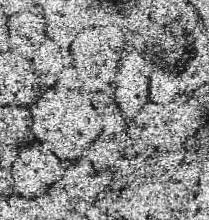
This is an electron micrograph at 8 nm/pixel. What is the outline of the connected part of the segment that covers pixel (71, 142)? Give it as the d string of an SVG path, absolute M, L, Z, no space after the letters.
M62 69L58 73L56 85L42 91L34 107L30 126L31 133L50 145L58 159L74 159L86 151L98 137L102 137L102 119L90 101L90 91L78 85L76 71Z

